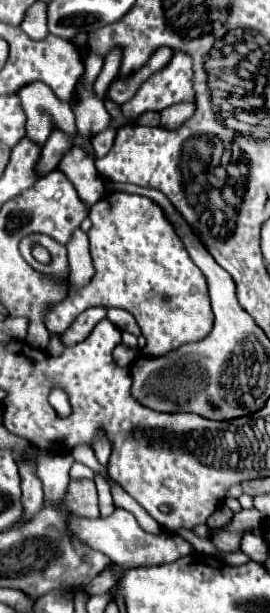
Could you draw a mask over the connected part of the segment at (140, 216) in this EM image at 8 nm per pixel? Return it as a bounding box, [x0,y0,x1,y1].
[43,191,213,357]

